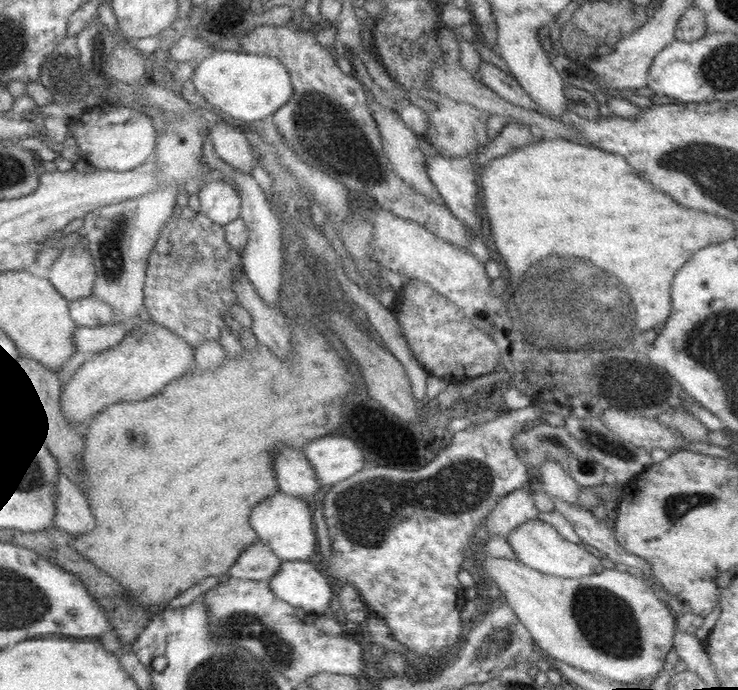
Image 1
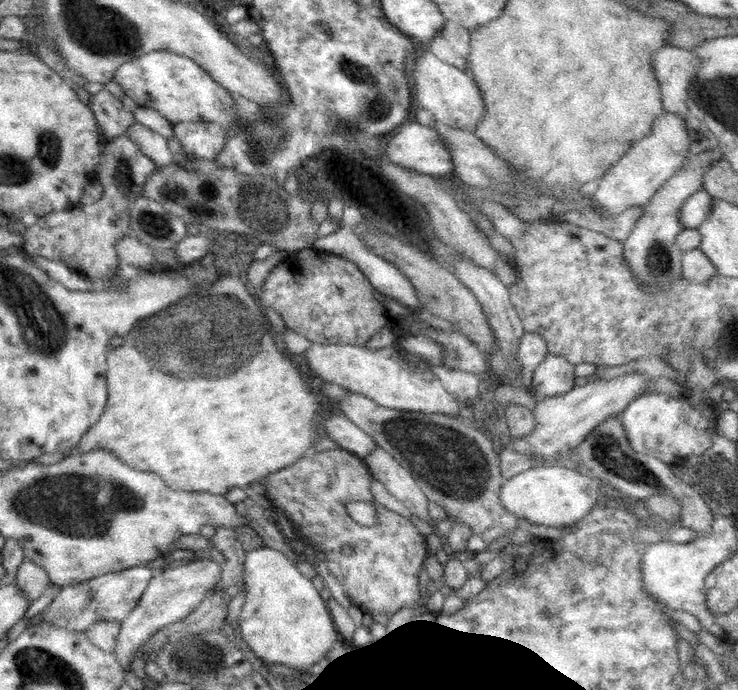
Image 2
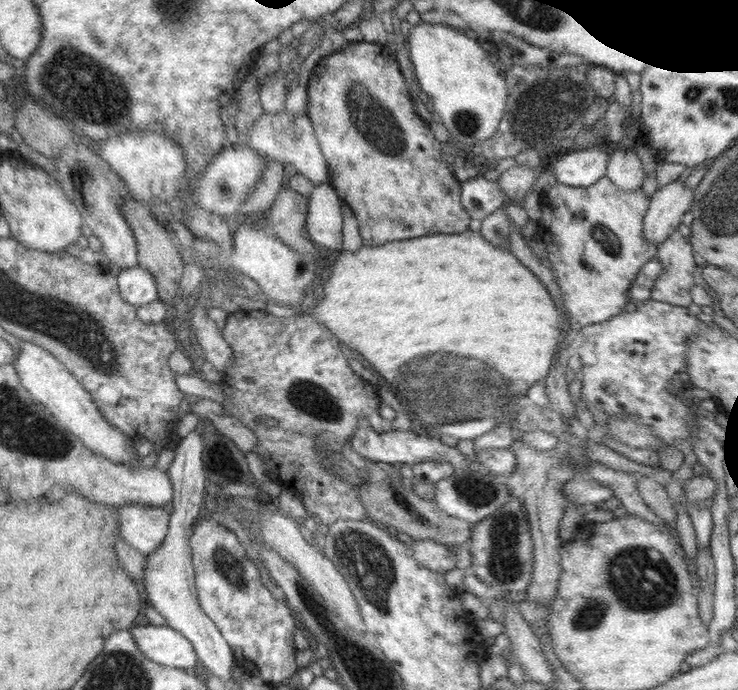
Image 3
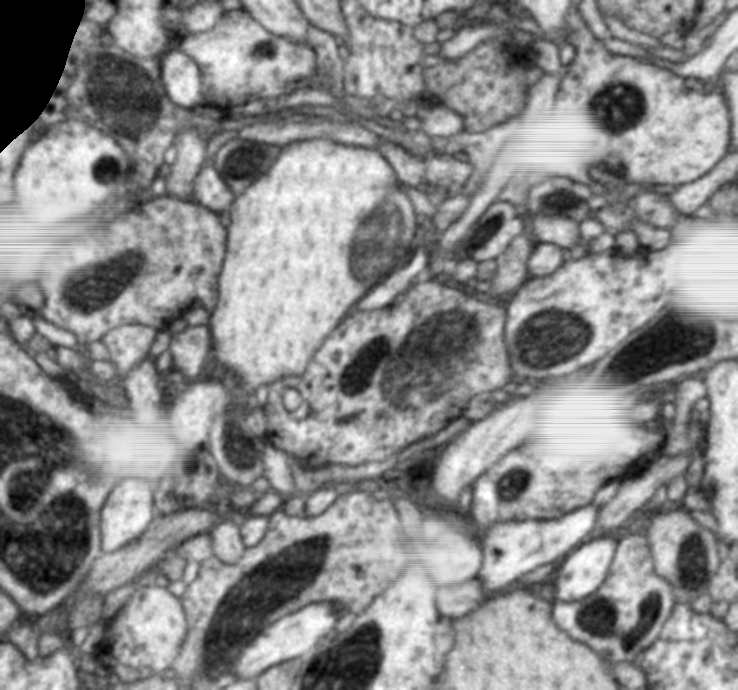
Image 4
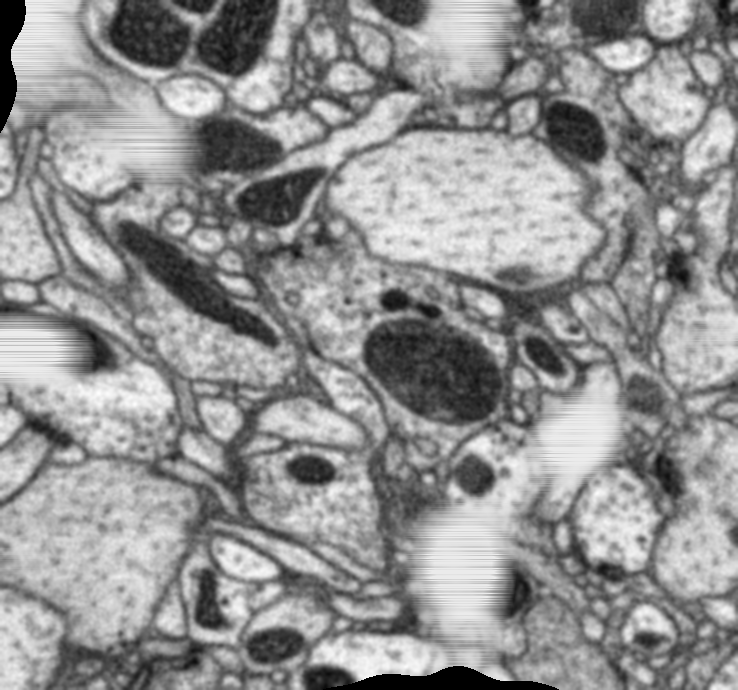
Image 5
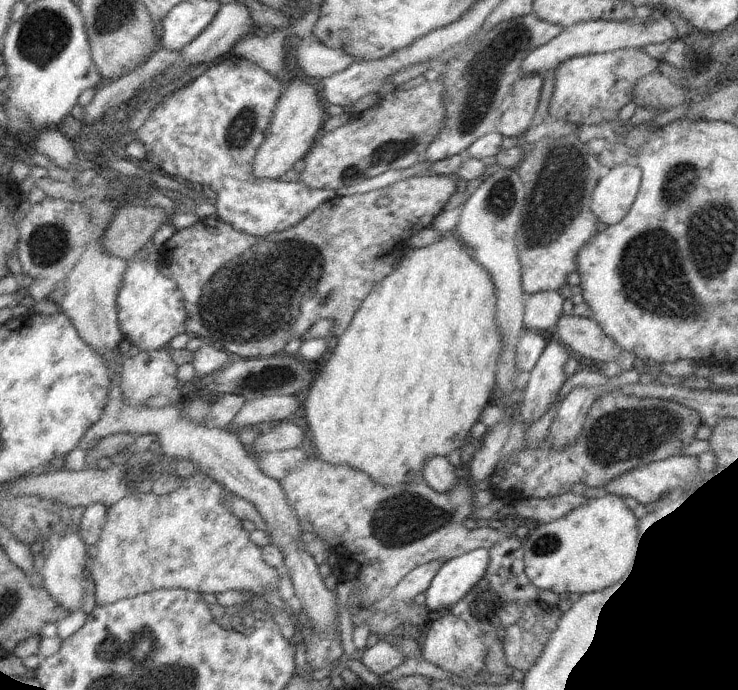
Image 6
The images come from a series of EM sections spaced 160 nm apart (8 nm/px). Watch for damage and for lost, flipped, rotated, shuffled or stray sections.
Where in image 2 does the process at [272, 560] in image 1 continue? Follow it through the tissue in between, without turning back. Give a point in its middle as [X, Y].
[449, 46]

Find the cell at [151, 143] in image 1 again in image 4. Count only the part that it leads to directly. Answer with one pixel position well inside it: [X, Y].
[150, 629]

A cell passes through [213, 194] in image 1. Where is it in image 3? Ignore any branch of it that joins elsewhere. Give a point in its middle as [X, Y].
[138, 285]

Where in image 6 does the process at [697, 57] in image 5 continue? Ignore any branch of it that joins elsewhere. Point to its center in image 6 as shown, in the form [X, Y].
[382, 657]

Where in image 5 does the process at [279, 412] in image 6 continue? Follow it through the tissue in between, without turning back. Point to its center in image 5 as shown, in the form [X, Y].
[566, 328]

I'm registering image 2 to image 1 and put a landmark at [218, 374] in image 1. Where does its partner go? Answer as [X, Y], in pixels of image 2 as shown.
[538, 215]

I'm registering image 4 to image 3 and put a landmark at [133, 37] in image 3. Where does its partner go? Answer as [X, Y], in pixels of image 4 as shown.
[17, 481]

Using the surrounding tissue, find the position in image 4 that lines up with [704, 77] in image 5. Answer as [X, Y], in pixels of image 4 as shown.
[230, 22]

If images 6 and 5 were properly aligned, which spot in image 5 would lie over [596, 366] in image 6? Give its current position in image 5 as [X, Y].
[342, 35]

